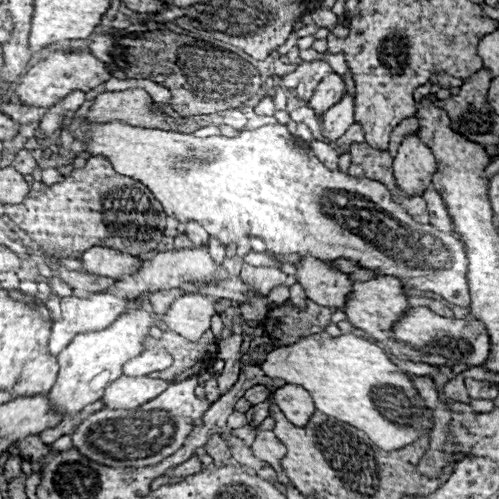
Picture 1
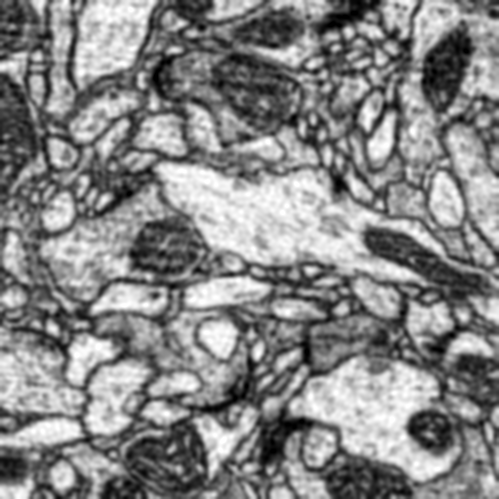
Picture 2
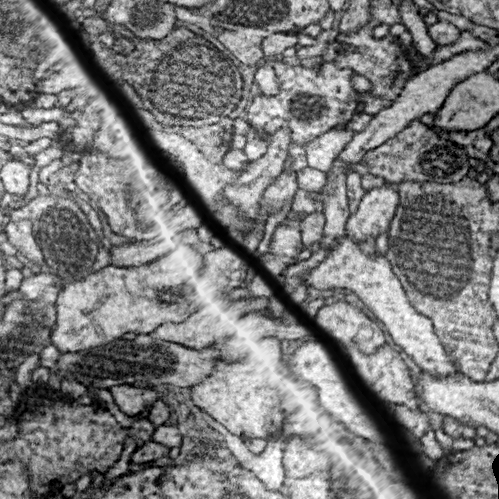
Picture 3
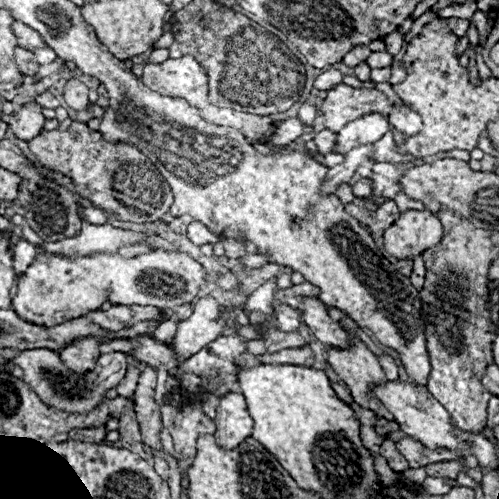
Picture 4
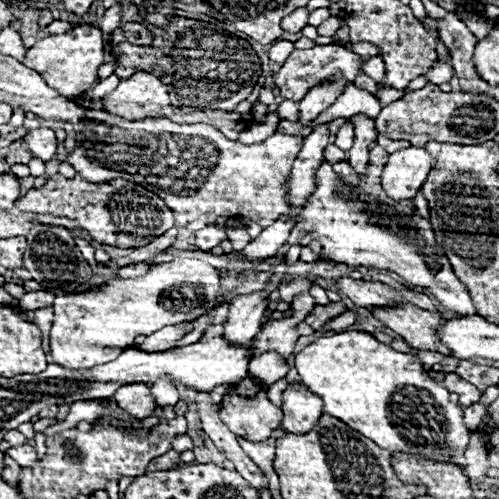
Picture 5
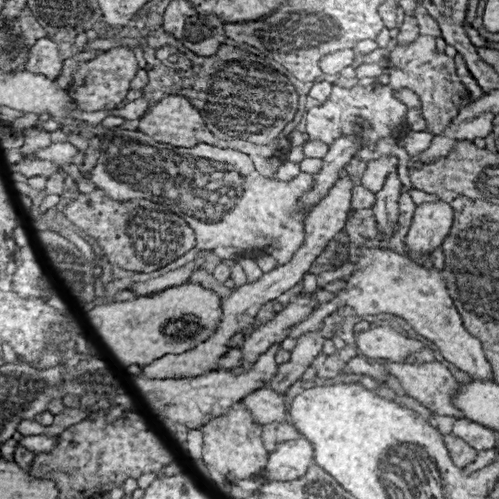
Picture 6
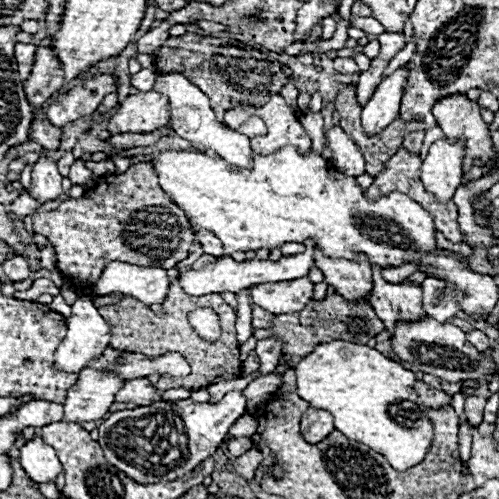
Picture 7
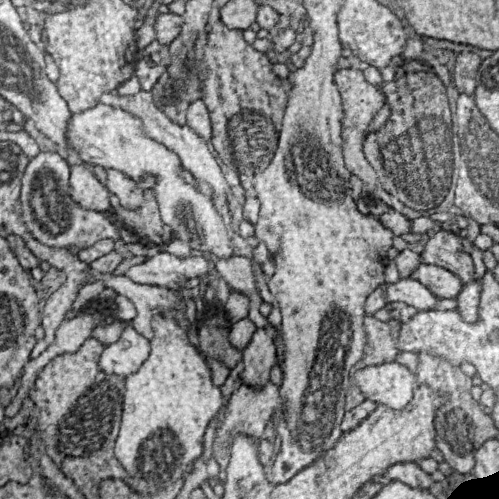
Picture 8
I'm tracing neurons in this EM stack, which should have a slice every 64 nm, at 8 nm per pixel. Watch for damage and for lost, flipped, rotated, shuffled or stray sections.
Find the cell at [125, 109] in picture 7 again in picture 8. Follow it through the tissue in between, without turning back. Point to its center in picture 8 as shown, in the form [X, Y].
[360, 101]

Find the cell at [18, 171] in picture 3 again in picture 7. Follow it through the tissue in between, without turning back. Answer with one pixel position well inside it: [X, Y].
[47, 183]

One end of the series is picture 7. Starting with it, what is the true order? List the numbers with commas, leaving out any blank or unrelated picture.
7, 2, 1, 8, 4, 5, 6, 3

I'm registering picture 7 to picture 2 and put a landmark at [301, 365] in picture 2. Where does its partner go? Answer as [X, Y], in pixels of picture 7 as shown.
[287, 351]

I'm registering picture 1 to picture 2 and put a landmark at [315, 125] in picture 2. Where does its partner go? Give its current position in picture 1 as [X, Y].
[274, 97]

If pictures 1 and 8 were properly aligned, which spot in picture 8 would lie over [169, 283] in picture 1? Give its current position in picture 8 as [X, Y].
[203, 183]

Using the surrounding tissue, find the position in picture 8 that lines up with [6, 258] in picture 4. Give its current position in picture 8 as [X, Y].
[112, 79]

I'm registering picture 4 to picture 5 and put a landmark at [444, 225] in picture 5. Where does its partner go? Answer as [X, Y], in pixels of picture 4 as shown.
[428, 299]

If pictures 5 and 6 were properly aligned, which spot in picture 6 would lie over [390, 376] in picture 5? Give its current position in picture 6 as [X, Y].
[384, 428]

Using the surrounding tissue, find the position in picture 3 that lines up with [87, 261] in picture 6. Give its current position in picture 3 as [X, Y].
[90, 225]

